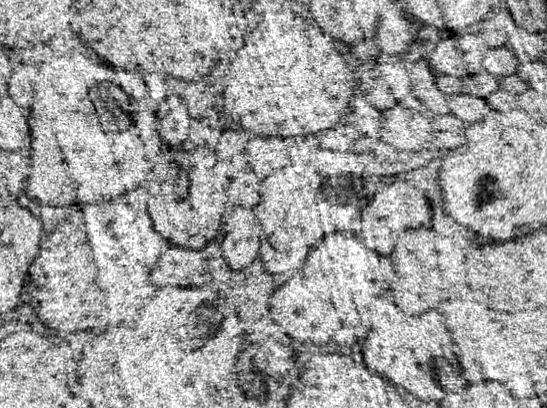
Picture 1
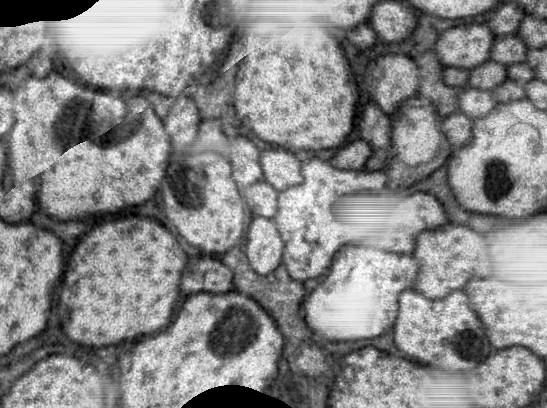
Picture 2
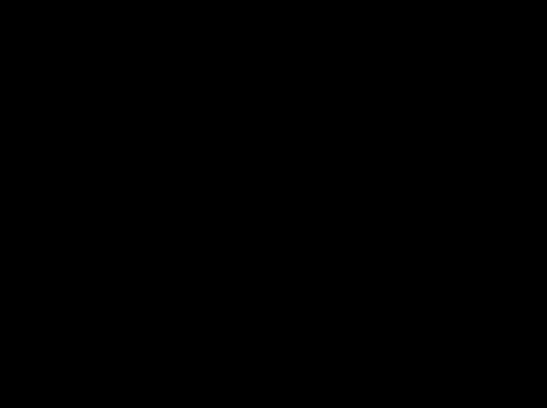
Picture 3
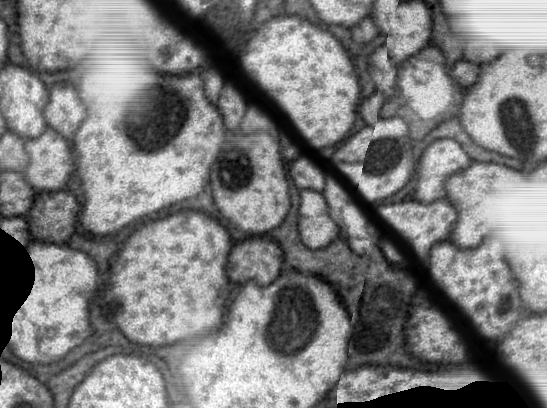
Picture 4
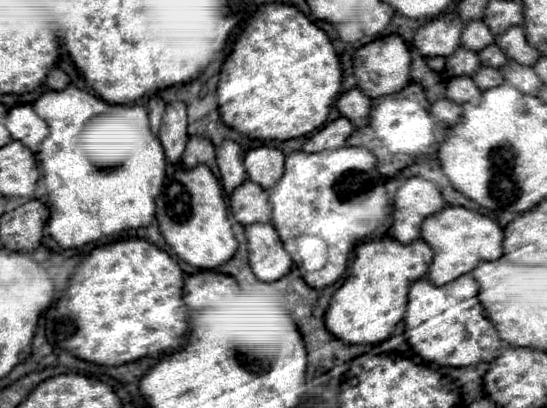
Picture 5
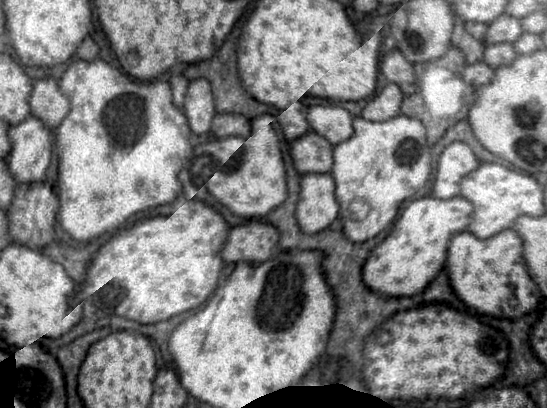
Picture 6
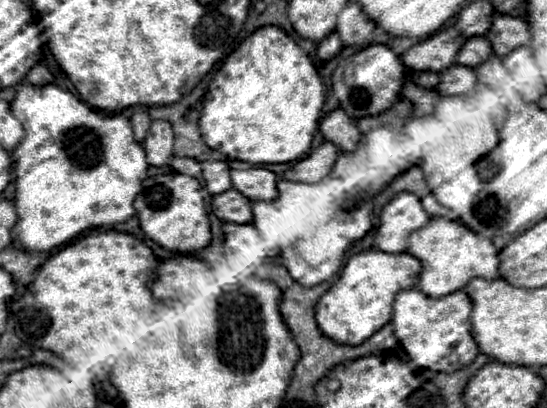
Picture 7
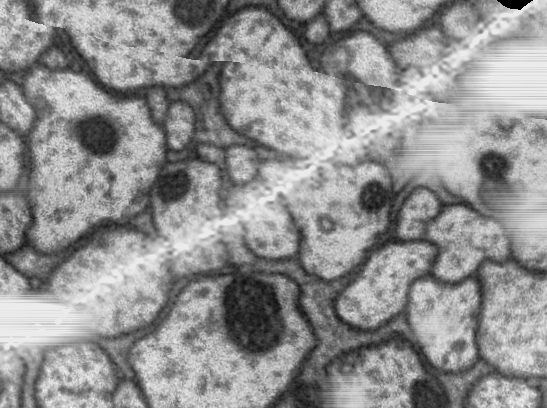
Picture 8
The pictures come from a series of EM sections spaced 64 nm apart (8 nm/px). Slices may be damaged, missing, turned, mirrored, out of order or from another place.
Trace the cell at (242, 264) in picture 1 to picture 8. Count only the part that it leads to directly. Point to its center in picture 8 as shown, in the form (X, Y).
(272, 237)

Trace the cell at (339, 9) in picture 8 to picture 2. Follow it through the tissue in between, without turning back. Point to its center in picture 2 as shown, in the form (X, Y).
(392, 19)

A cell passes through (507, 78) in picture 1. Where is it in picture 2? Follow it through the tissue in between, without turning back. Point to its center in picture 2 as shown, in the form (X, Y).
(521, 73)

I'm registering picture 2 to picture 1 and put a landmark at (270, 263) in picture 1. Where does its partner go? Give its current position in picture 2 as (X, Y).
(294, 271)

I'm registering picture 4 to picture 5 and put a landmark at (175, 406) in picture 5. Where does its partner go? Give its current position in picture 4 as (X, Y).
(207, 390)

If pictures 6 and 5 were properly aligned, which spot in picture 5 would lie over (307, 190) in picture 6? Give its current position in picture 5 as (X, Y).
(253, 239)

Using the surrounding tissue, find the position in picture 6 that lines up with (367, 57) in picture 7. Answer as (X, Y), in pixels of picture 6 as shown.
(421, 0)

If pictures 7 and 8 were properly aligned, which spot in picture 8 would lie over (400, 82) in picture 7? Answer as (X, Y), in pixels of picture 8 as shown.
(391, 79)

